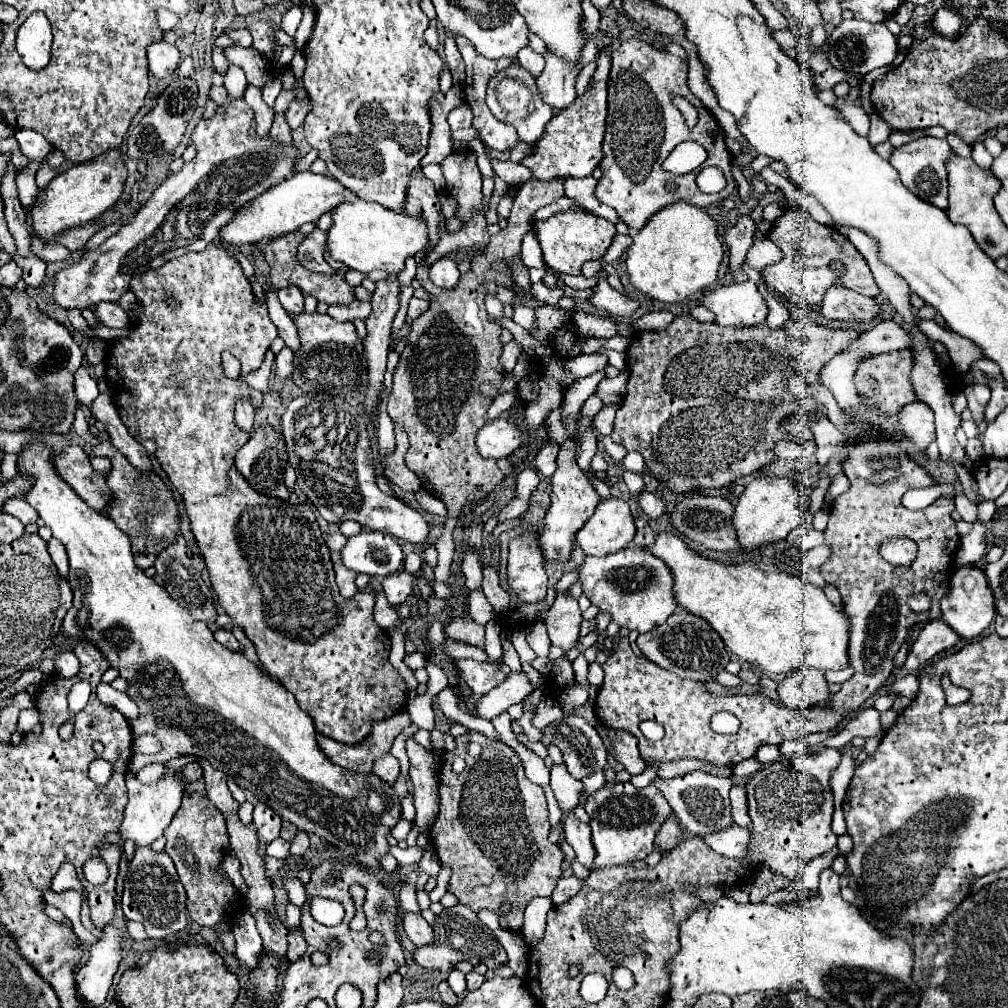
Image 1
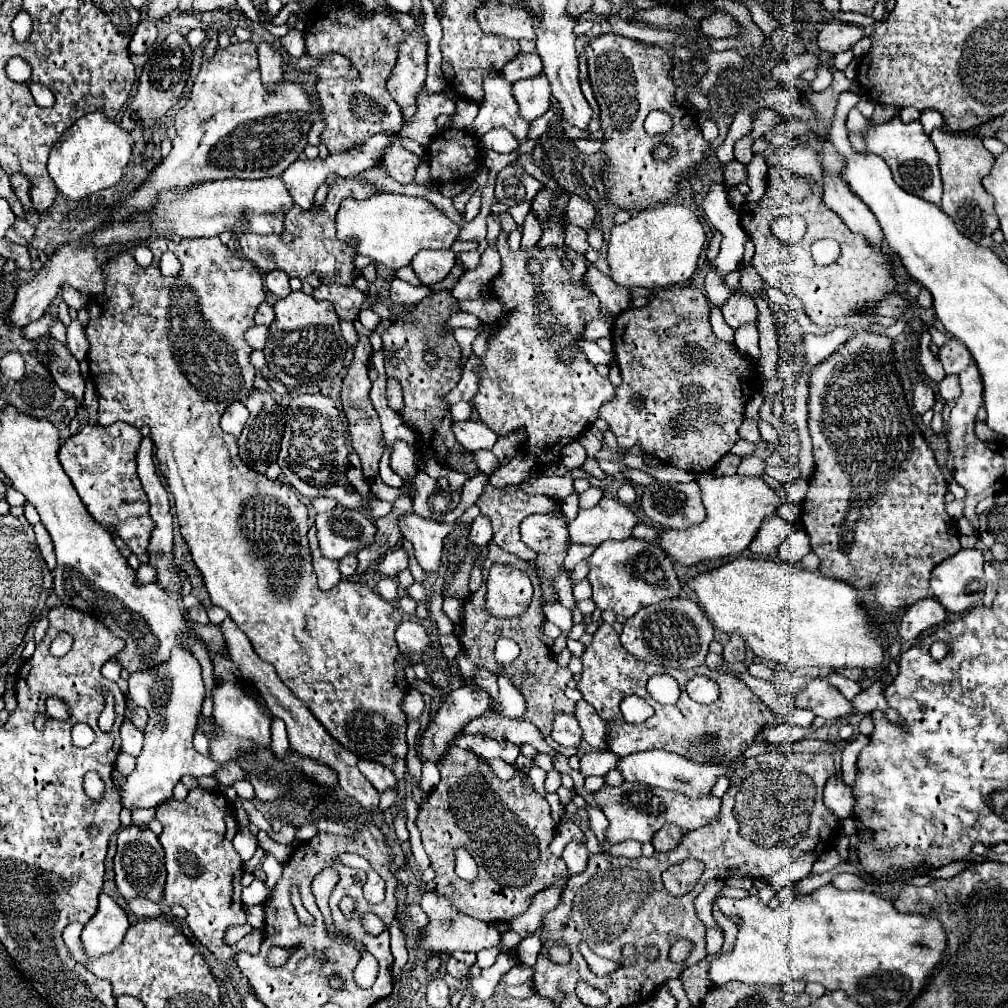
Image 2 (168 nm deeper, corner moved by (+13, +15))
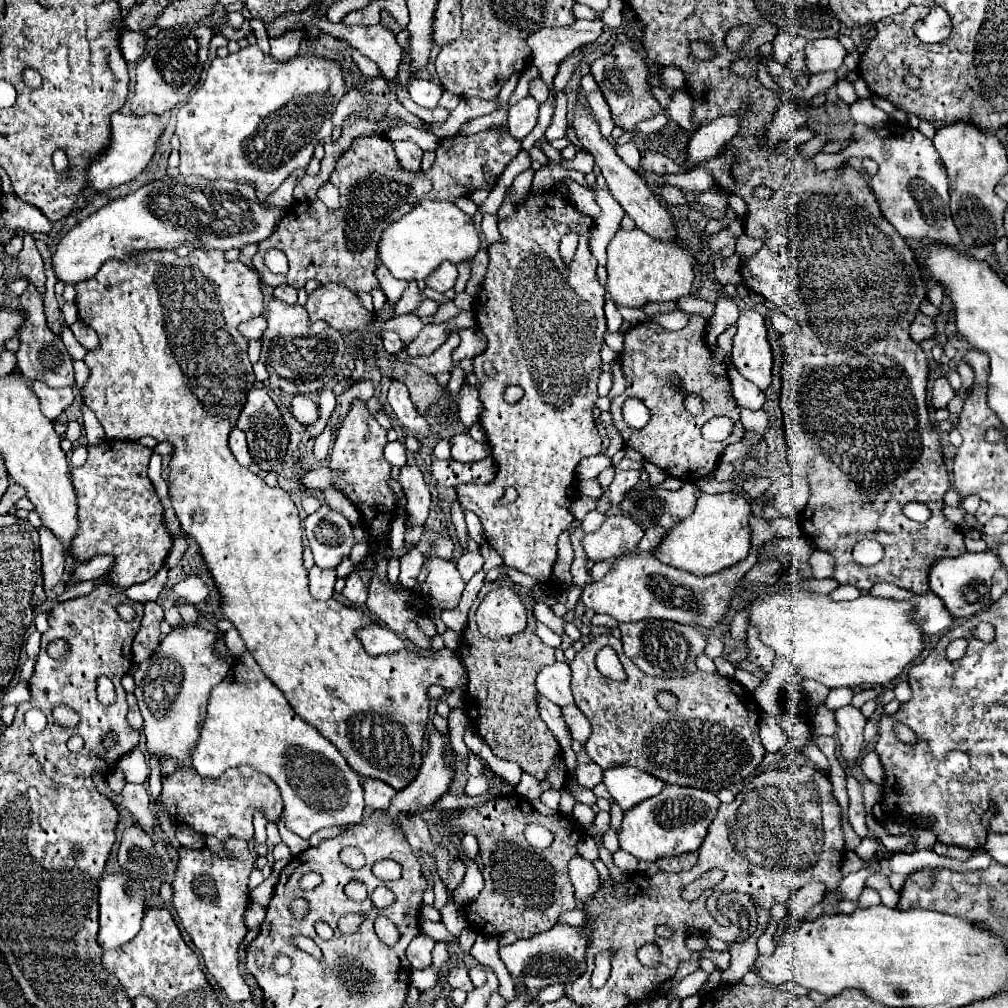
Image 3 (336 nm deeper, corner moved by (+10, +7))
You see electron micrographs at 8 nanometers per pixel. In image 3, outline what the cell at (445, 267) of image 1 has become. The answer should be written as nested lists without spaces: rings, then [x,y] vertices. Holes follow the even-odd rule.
[[[444,262],[444,264],[440,264],[440,266],[436,268],[436,272],[432,272],[424,282],[426,282],[428,288],[432,288],[432,290],[436,290],[436,292],[446,292],[446,290],[454,288],[456,278],[458,278],[456,266]]]

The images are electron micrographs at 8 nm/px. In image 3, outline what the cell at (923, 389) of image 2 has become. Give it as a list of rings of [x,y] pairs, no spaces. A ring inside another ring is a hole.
[[[938,378],[932,388],[932,404],[934,408],[946,408],[948,402],[956,396],[956,390],[950,386],[946,378]]]

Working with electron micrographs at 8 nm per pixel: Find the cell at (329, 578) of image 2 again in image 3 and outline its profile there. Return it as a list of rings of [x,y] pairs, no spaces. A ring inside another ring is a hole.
[[[314,566],[308,572],[310,578],[310,594],[316,600],[328,600],[334,594],[334,582],[336,582],[336,570],[322,570]]]

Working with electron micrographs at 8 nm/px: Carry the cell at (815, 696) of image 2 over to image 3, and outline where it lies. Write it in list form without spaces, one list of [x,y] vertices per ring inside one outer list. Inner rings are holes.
[[[842,706],[836,710],[836,722],[838,722],[836,738],[840,742],[840,760],[844,762],[844,766],[856,766],[864,754],[862,730],[864,730],[866,718],[858,708]]]

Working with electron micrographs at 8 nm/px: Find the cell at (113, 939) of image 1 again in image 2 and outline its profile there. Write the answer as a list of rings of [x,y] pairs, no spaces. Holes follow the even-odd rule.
[[[101,894],[99,910],[83,926],[83,934],[81,934],[81,942],[87,958],[95,960],[99,956],[105,956],[107,952],[113,952],[121,944],[127,928],[129,928],[127,914],[117,906],[117,902],[111,896]]]

